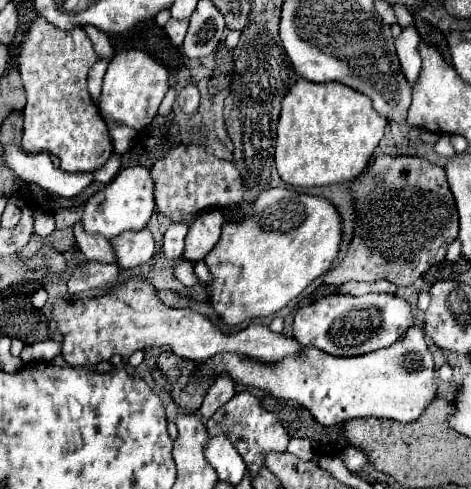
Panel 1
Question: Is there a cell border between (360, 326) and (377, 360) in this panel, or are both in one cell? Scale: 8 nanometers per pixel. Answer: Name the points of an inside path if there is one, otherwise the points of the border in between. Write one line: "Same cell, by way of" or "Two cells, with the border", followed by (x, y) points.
Two cells, with the border (331, 355), (336, 357), (357, 357), (366, 353), (372, 353), (372, 351), (377, 351), (378, 349), (391, 347), (407, 332)

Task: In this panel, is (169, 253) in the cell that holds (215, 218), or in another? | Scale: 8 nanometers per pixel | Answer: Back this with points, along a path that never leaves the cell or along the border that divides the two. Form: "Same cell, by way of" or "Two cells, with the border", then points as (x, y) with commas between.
Two cells, with the border (184, 259), (185, 240), (186, 235), (189, 231), (189, 226)

